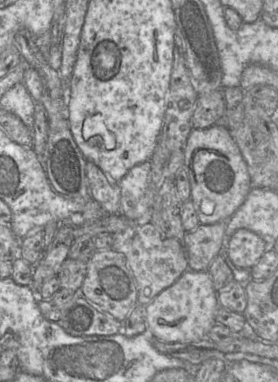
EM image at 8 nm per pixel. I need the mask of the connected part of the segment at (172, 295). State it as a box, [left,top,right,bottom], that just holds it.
[145,269,220,343]

